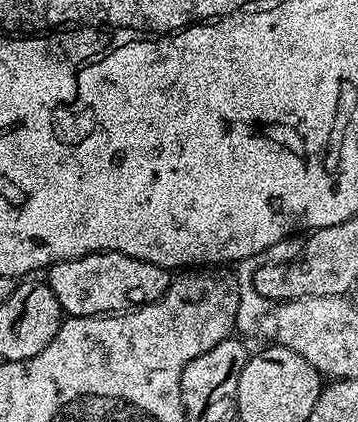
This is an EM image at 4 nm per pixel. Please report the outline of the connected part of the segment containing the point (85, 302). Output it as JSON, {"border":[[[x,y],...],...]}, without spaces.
{"border":[[[89,253],[85,257],[76,257],[70,261],[50,265],[47,270],[47,284],[51,291],[55,291],[55,299],[62,314],[70,317],[104,317],[115,313],[127,313],[141,305],[150,305],[163,296],[170,280],[170,270],[122,253]]]}

